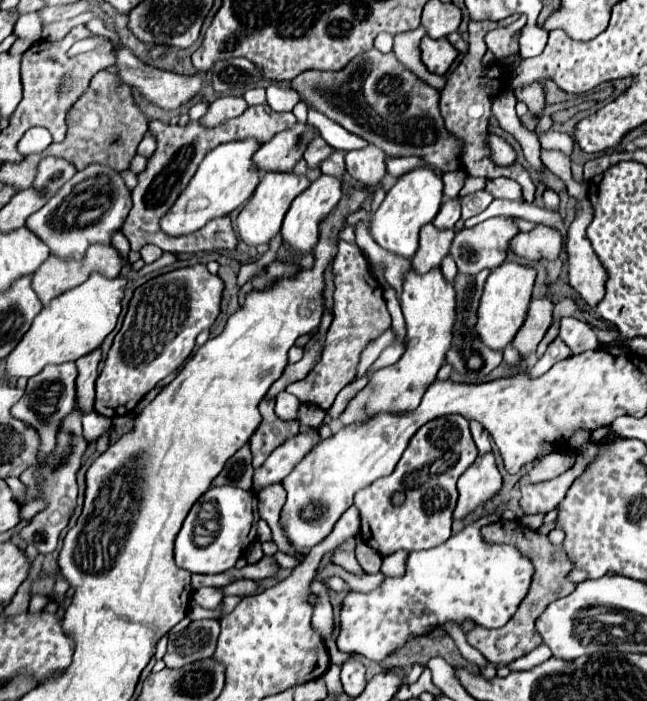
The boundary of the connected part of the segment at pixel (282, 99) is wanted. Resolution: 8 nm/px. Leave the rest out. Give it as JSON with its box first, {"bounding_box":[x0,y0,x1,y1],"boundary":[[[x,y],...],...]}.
{"bounding_box":[267,84,299,110],"boundary":[[[269,84],[267,86],[267,104],[273,108],[273,110],[293,110],[293,106],[299,102],[299,96],[297,92],[293,90],[283,90],[275,84]]]}

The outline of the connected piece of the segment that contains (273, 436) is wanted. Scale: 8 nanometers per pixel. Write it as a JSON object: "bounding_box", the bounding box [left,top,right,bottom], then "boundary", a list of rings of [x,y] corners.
{"bounding_box":[251,398,299,468],"boundary":[[[265,398],[259,404],[259,412],[263,416],[263,422],[251,436],[251,452],[253,452],[253,468],[261,468],[267,456],[287,440],[287,436],[294,436],[299,432],[298,421],[282,421],[274,412],[275,401]]]}

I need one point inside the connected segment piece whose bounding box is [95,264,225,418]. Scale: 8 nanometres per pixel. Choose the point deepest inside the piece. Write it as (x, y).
(165, 315)

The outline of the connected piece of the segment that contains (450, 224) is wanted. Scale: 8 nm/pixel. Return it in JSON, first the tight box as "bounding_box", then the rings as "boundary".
{"bounding_box":[433,200,461,230],"boundary":[[[449,200],[447,204],[441,206],[439,214],[435,216],[433,224],[437,230],[453,230],[455,222],[461,218],[461,206],[457,200]]]}

